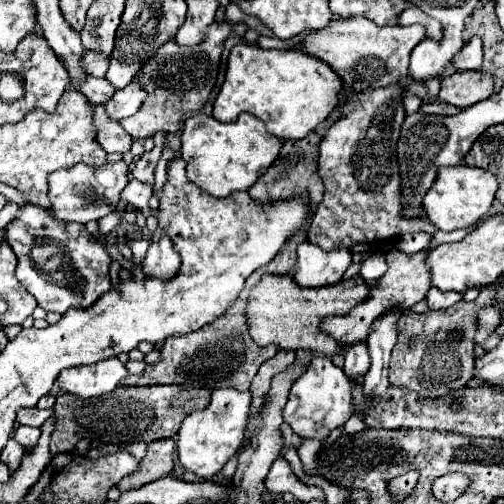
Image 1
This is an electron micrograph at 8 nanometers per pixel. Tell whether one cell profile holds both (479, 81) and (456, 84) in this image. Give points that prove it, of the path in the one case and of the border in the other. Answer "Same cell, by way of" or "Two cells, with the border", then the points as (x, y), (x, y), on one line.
Same cell, by way of (467, 84)

